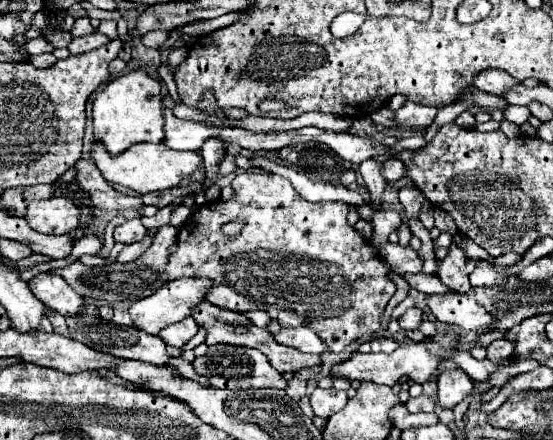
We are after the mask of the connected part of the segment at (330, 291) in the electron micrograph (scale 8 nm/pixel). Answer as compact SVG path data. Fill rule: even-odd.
M239 172L231 186L235 198L203 204L189 216L189 226L179 228L177 252L169 256L169 264L165 266L169 280L185 276L209 278L211 286L205 298L211 304L237 312L265 310L283 328L309 326L337 354L363 336L385 332L381 318L397 286L387 276L389 268L383 258L347 224L349 208L345 202L307 202L287 178L269 172ZM235 218L245 218L245 228L239 236L225 238L221 226Z

